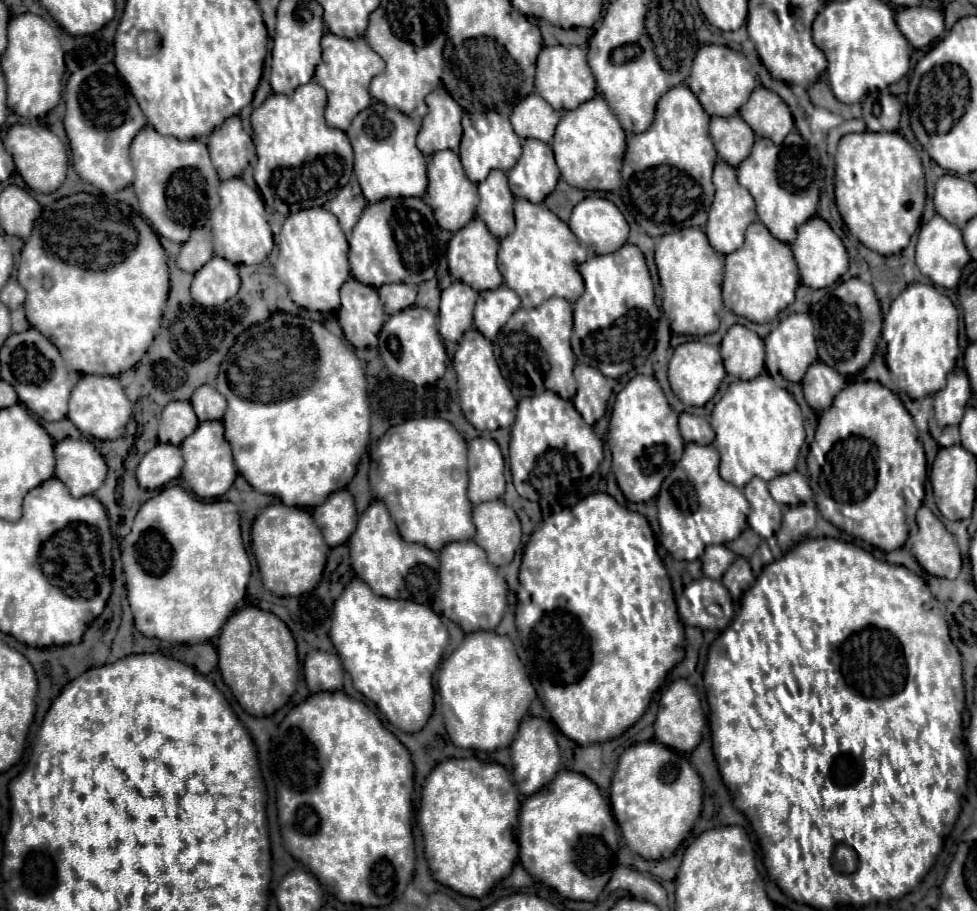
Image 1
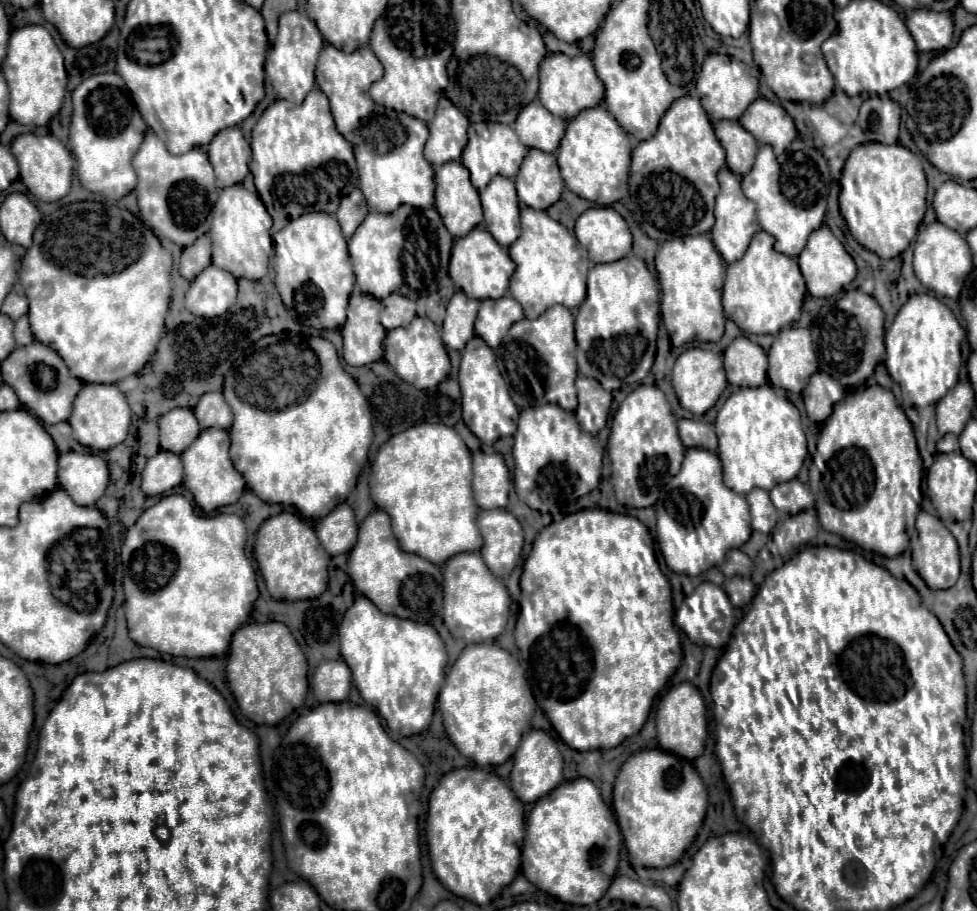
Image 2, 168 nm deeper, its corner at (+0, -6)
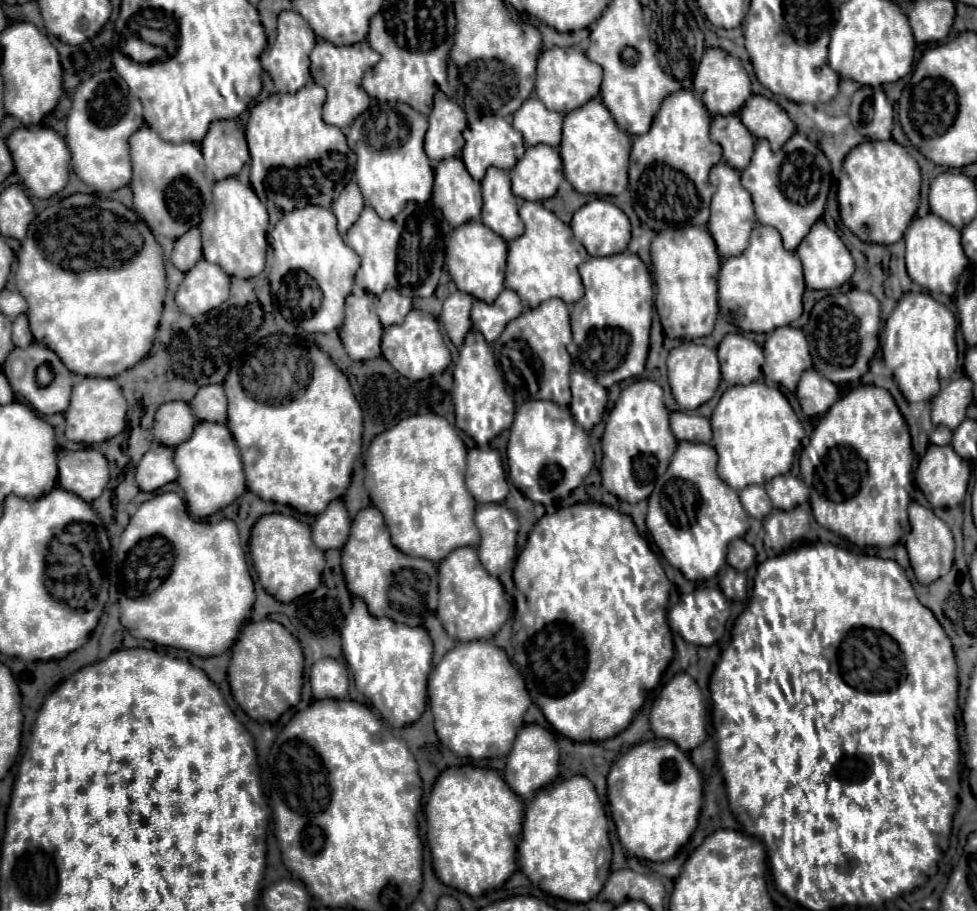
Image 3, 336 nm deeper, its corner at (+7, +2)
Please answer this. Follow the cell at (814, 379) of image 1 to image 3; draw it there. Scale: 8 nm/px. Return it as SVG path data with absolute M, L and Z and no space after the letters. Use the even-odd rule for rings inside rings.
M809 369L801 375L801 381L797 385L797 399L801 403L803 415L817 417L823 415L839 399L839 389L821 373Z

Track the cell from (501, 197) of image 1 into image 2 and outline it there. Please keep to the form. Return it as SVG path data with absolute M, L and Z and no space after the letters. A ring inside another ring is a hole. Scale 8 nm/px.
M496 175L480 193L484 207L484 227L508 249L520 237L520 207L512 179Z

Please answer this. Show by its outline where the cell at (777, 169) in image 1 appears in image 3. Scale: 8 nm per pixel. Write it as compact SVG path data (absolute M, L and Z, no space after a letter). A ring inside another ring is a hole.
M795 133L779 151L771 151L769 141L759 139L749 167L741 171L741 185L753 197L757 221L775 227L783 237L783 247L795 251L809 227L823 215L825 199L831 189L831 167L819 145L805 135Z

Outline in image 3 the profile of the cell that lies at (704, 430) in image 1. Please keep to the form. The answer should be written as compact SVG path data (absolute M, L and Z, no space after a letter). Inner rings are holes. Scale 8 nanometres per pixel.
M673 411L671 431L677 437L677 441L697 441L697 443L711 441L711 425L709 425L709 419L703 415Z

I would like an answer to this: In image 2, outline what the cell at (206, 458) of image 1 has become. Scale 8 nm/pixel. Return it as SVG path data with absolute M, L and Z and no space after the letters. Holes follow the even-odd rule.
M210 427L210 429L200 431L196 443L192 443L192 447L188 447L180 455L182 463L184 463L184 487L190 489L190 493L194 495L195 504L204 513L212 513L218 507L236 503L246 489L244 477L240 475L240 471L234 469L228 451L230 451L228 431L218 429L218 427Z

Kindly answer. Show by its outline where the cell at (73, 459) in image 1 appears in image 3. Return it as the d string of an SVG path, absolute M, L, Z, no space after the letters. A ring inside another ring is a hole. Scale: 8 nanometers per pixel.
M93 447L57 453L59 461L59 487L75 493L91 503L101 495L109 481L107 459Z

